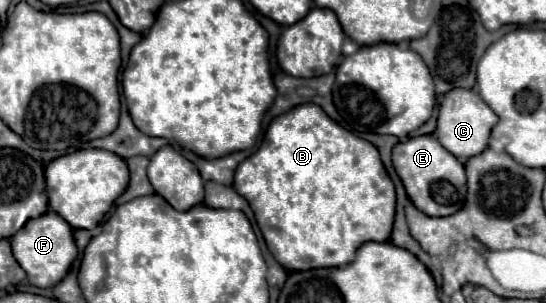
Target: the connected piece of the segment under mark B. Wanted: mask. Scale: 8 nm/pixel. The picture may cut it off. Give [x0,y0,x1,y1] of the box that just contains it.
[233,103,395,271]

